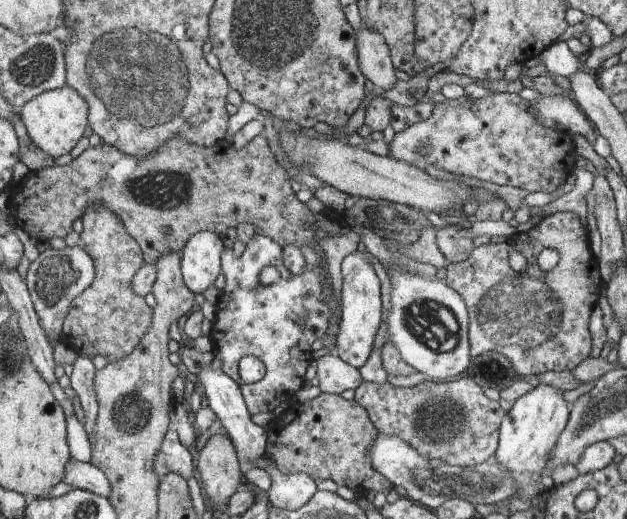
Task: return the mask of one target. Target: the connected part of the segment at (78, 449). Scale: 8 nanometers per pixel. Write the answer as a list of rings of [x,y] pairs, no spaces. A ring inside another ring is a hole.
[[[58,381],[52,384],[52,390],[56,390],[58,402],[63,403],[67,414],[68,423],[68,442],[71,445],[72,458],[85,462],[91,462],[91,442],[87,430],[84,428],[72,408],[72,401],[67,397],[64,389],[61,388]]]

